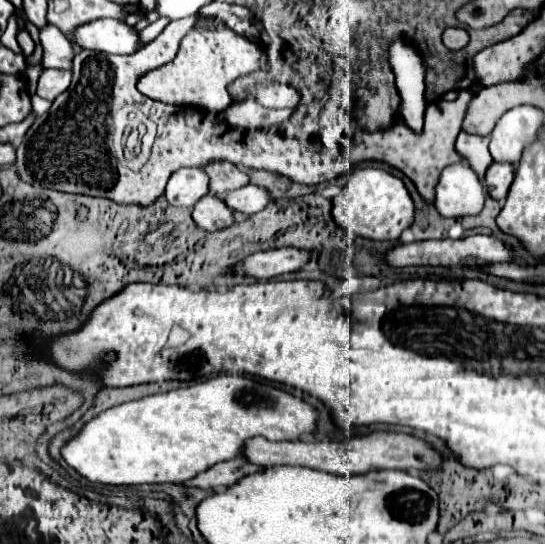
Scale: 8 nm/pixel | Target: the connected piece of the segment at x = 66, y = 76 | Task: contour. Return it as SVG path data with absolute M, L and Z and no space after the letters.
M46 69L42 75L40 75L40 81L38 81L38 95L48 99L48 101L54 101L60 93L64 93L70 85L70 79L72 79L72 73L70 71L62 71L62 69Z

